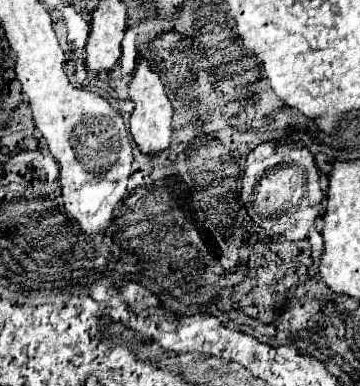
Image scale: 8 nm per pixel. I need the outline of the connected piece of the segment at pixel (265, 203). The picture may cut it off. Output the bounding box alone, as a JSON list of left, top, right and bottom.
[243,142,323,241]

